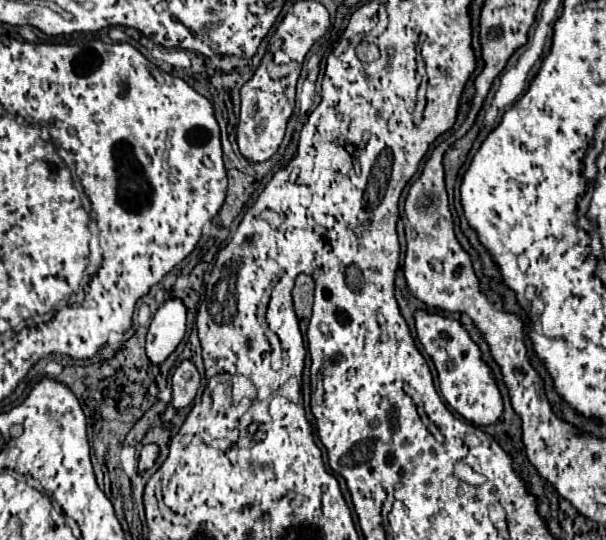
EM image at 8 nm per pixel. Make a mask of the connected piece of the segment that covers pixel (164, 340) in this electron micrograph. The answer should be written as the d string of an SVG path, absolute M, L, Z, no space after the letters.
M180 298L166 300L152 318L146 336L146 354L154 364L168 358L186 334L186 306Z

